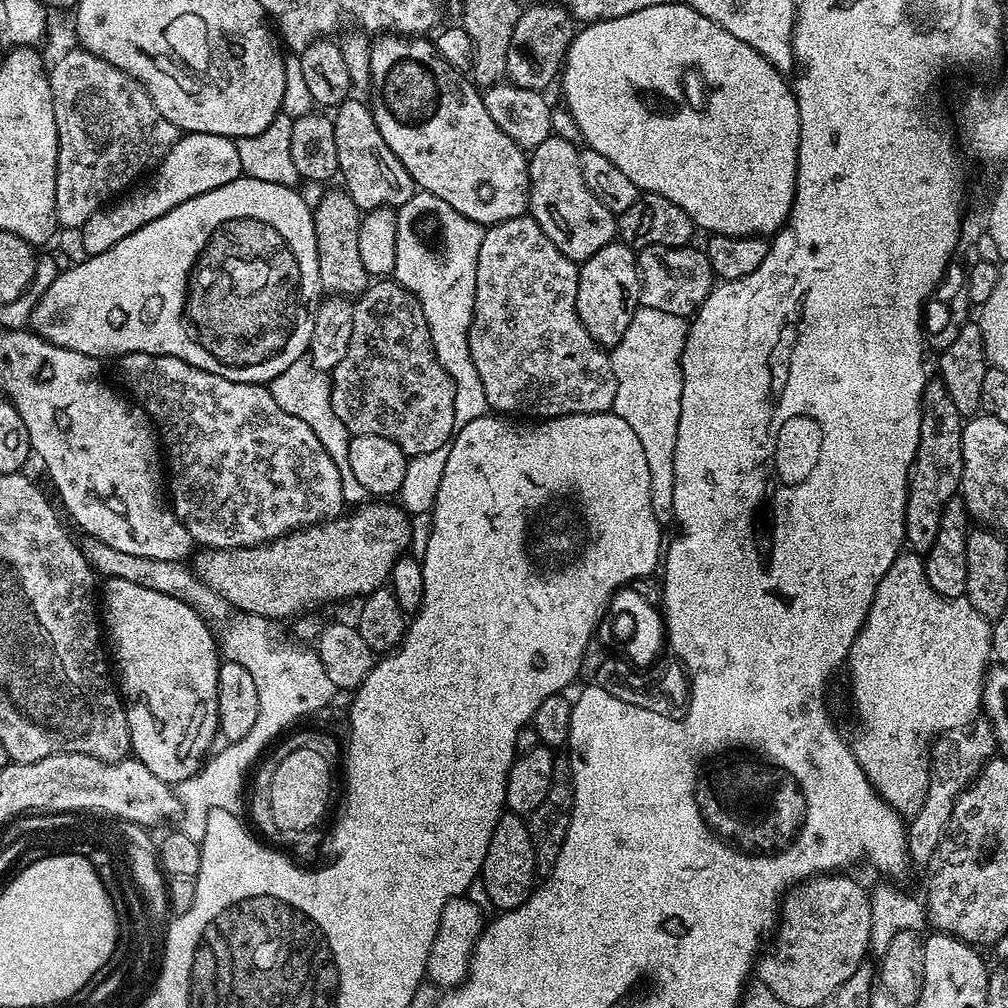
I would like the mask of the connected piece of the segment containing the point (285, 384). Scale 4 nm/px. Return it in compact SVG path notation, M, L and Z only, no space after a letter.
M301 358L298 362L290 362L290 366L282 370L282 374L275 376L270 381L270 387L274 394L274 402L278 402L278 406L282 406L286 414L294 414L294 418L302 418L302 422L306 422L306 426L314 430L318 442L326 446L326 454L334 458L338 466L338 474L344 480L345 485L355 485L354 470L350 470L350 446L348 445L350 433L346 430L342 418L334 414L331 379L316 369L311 360Z

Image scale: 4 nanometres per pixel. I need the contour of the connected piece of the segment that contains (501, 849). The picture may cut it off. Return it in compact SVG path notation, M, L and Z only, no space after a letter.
M505 812L491 835L480 875L480 881L485 886L493 907L499 911L512 911L528 900L535 885L536 867L536 849L530 838L527 821L516 813Z

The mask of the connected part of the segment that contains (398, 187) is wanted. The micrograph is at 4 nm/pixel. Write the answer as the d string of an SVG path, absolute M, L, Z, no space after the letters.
M349 98L336 105L331 117L334 142L338 146L338 176L344 179L343 191L354 198L354 206L358 206L361 213L366 213L376 208L410 202L418 190L416 183L410 178L406 166L402 166L398 154L386 146L386 138L382 138L382 130L378 130L378 122L371 107L363 99Z

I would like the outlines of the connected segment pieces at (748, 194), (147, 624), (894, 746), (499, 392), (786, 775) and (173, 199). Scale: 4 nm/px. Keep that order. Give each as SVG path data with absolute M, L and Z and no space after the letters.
M666 2L662 6L646 6L646 10L638 10L634 14L626 14L622 18L594 20L585 23L576 33L568 48L566 63L559 77L559 87L564 87L564 104L572 115L578 131L584 135L584 144L598 150L634 182L641 193L653 192L662 194L662 198L670 198L674 206L682 206L686 214L696 223L697 229L717 236L763 236L771 237L780 231L780 227L788 221L792 214L792 203L796 197L796 176L798 172L798 146L800 145L800 115L793 85L786 81L785 73L779 72L758 50L746 46L746 42L738 42L734 34L722 30L720 24L710 22L710 18L702 18L698 10L694 10L687 2L672 4Z
M108 580L105 585L105 588L104 585L102 588L102 628L107 639L108 636L112 639L110 652L114 657L115 671L118 673L118 691L126 710L126 722L132 743L131 755L140 760L142 766L146 766L146 770L150 770L150 774L158 774L158 778L162 778L162 782L173 786L183 785L185 782L191 781L196 773L204 767L206 757L209 755L207 752L211 750L212 743L218 740L218 729L220 727L218 722L218 670L222 663L222 656L218 651L217 637L214 632L208 629L209 621L201 613L170 594L162 594L158 590L146 590L134 582L126 582L125 580Z
M902 550L898 554L898 558L894 558L894 566L890 566L890 570L886 570L886 574L882 578L882 582L878 582L878 590L874 594L874 602L870 606L870 610L866 614L866 622L862 626L862 630L858 634L858 638L854 638L854 646L848 651L846 661L847 671L852 671L852 700L856 703L856 712L860 715L860 732L856 736L856 740L851 741L852 753L856 755L858 766L862 766L862 770L866 774L866 778L875 788L876 793L882 797L893 808L895 812L900 813L905 818L915 816L918 810L922 810L922 802L928 793L928 779L930 778L930 767L928 766L928 744L932 744L932 740L870 740L870 736L876 736L876 708L878 712L886 712L884 718L890 718L890 710L896 710L892 714L896 714L894 724L898 722L898 734L900 736L912 736L912 732L922 732L922 736L932 736L934 732L938 732L942 726L960 726L965 724L968 729L971 723L981 715L982 701L984 699L984 676L988 673L990 661L993 659L992 654L992 624L982 614L978 614L978 610L974 610L974 606L970 606L967 595L959 596L957 600L946 598L942 594L938 594L934 590L934 586L930 586L930 582L924 573L924 562L921 553L911 550Z
M530 214L485 227L482 250L478 250L474 314L468 341L470 358L474 358L478 378L482 378L482 390L486 390L486 402L493 413L551 418L612 411L616 393L614 366L604 345L586 334L586 326L582 326L582 318L578 318L579 273L577 261L566 258L566 254L546 238L542 226L538 226Z
M736 744L732 748L723 748L711 752L708 756L700 756L696 772L692 772L692 804L696 804L696 816L700 816L700 824L704 824L704 832L720 844L720 848L728 848L732 856L744 856L744 860L776 860L776 856L785 856L800 844L800 836L804 836L804 828L808 828L808 792L804 792L804 784L800 784L800 776L792 772L792 768L784 768L780 760L772 760L768 752L760 752L760 748L748 748L748 744Z
M216 132L183 133L160 159L151 175L139 185L140 192L129 191L123 198L86 218L84 225L78 229L80 244L84 247L83 255L97 256L110 250L110 246L118 246L122 238L130 238L134 230L142 230L142 226L154 222L154 218L162 218L162 214L174 210L174 206L190 202L190 198L198 198L198 194L218 190L218 186L226 186L226 182L234 182L240 175L242 162L238 158L238 146L233 137L220 136Z

